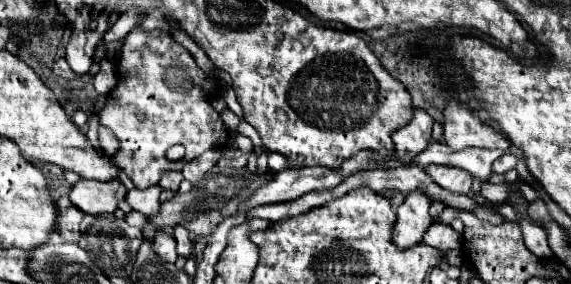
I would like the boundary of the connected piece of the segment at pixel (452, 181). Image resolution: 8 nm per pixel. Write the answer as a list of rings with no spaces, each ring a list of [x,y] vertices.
[[[429,165],[429,167],[423,167],[423,169],[431,175],[431,179],[435,183],[439,183],[441,187],[445,187],[451,193],[467,195],[471,191],[473,177],[467,171],[461,171],[461,169],[455,169],[455,167],[441,167],[441,165]]]

